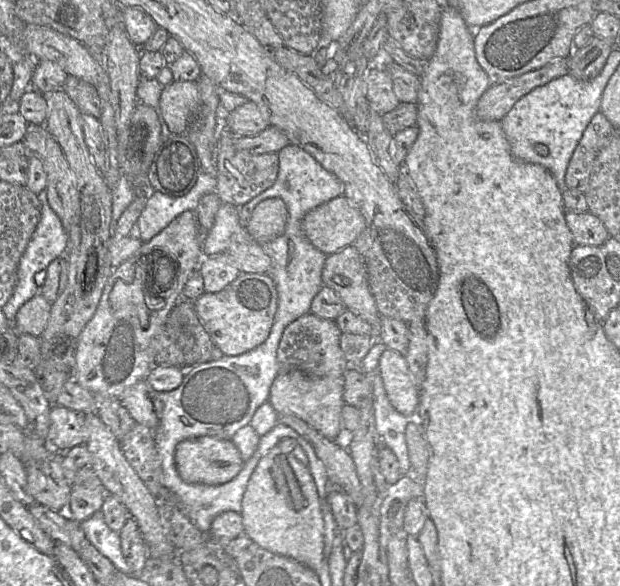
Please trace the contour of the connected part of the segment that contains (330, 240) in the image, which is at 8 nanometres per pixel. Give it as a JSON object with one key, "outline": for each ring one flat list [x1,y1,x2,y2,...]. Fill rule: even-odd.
{"outline":[[344,195,316,206,302,219,305,237,325,255,352,245,364,228,363,214]]}

